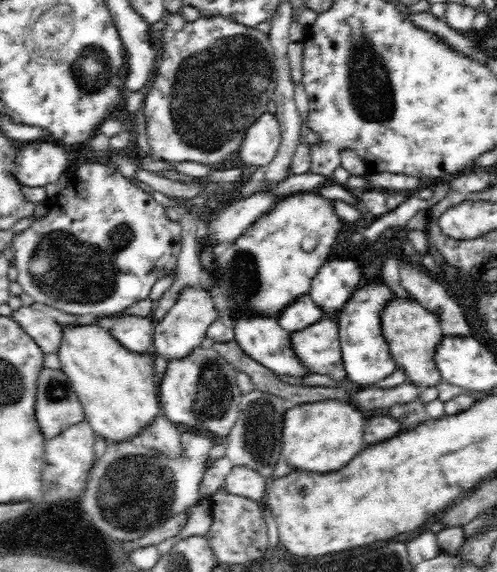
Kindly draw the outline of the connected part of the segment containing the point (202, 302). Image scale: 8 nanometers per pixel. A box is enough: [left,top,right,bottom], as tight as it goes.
[153,288,218,362]

